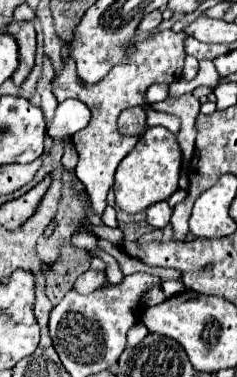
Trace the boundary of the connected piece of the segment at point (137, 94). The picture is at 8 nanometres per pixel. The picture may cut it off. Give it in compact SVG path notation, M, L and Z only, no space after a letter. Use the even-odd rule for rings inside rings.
M162 30L162 32L156 32L154 36L148 36L146 40L134 42L126 50L126 60L120 62L118 66L112 66L110 74L106 78L102 78L102 82L96 82L94 86L80 82L72 56L68 56L62 62L62 72L52 80L52 94L56 96L58 102L64 102L66 98L78 98L92 112L88 126L84 130L76 132L72 136L72 142L74 142L76 152L78 152L76 176L86 186L88 196L92 200L92 208L98 216L102 216L102 212L106 208L106 194L114 184L114 172L116 172L120 160L142 138L142 134L128 136L128 134L122 134L118 130L116 120L118 120L120 112L126 108L132 108L132 106L142 106L146 110L146 128L164 126L172 134L178 134L178 130L180 130L178 122L168 120L170 114L166 114L166 120L164 120L164 114L150 110L150 104L146 102L146 90L152 84L172 84L182 76L182 66L184 66L184 56L186 56L186 52L184 52L186 38L188 36L184 32ZM164 122L168 122L168 124L164 124Z

